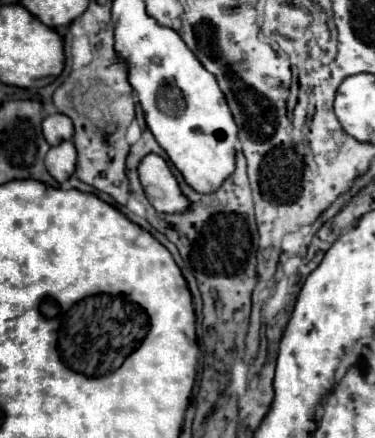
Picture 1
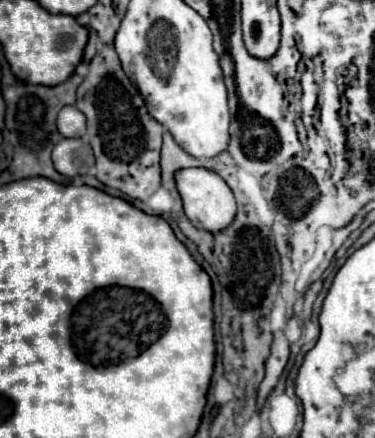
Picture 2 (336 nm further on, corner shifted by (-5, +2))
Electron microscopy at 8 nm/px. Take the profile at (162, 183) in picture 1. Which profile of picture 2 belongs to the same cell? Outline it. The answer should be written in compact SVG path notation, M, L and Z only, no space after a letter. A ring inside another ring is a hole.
M184 168L176 172L176 184L184 202L184 212L196 228L220 232L222 228L226 228L226 224L230 224L230 220L234 220L236 216L234 194L216 172L210 172L206 168Z

